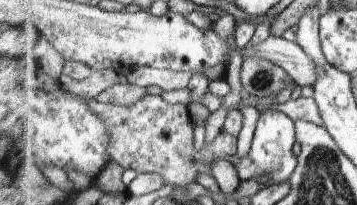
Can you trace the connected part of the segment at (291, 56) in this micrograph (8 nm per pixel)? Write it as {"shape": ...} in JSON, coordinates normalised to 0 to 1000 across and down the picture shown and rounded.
{"shape":[[[756,171],[725,215],[700,205],[683,244],[661,229],[661,249],[686,293],[695,273],[728,273],[768,312],[779,312],[812,361],[838,424],[885,420],[891,400],[891,322],[885,302],[852,254],[852,234],[829,200]]]}

